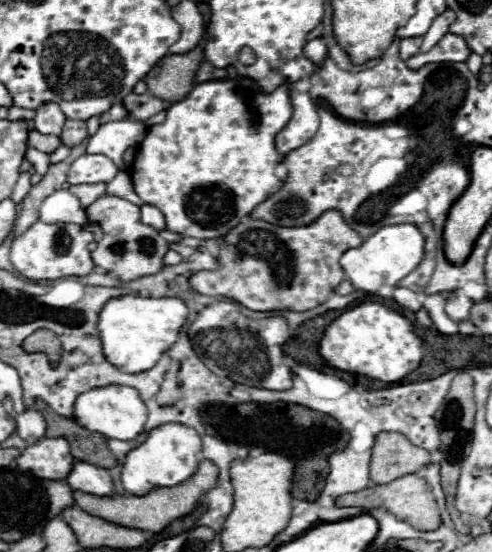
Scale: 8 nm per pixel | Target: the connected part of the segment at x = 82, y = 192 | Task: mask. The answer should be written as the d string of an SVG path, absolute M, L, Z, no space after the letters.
M99 182L99 184L79 184L79 186L71 186L69 192L73 192L77 198L87 198L87 206L89 206L97 198L107 194L107 184L103 184L103 182Z

